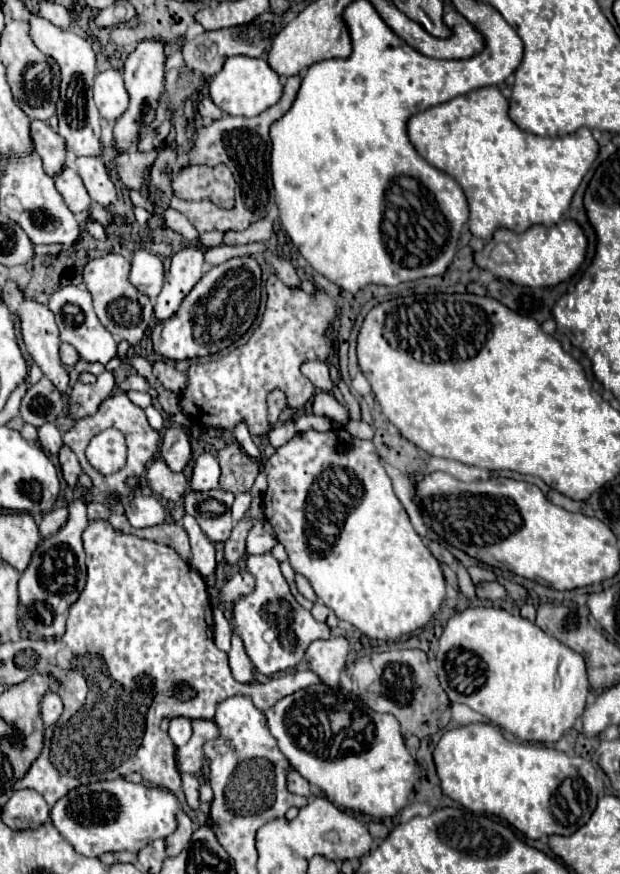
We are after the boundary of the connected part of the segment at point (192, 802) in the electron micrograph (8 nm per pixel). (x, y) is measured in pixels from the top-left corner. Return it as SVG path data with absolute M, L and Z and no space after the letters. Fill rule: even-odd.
M181 773L181 779L183 779L183 793L185 793L185 799L187 799L187 805L191 809L201 807L201 809L205 809L205 813L209 813L209 803L203 805L199 801L199 781L189 773Z

